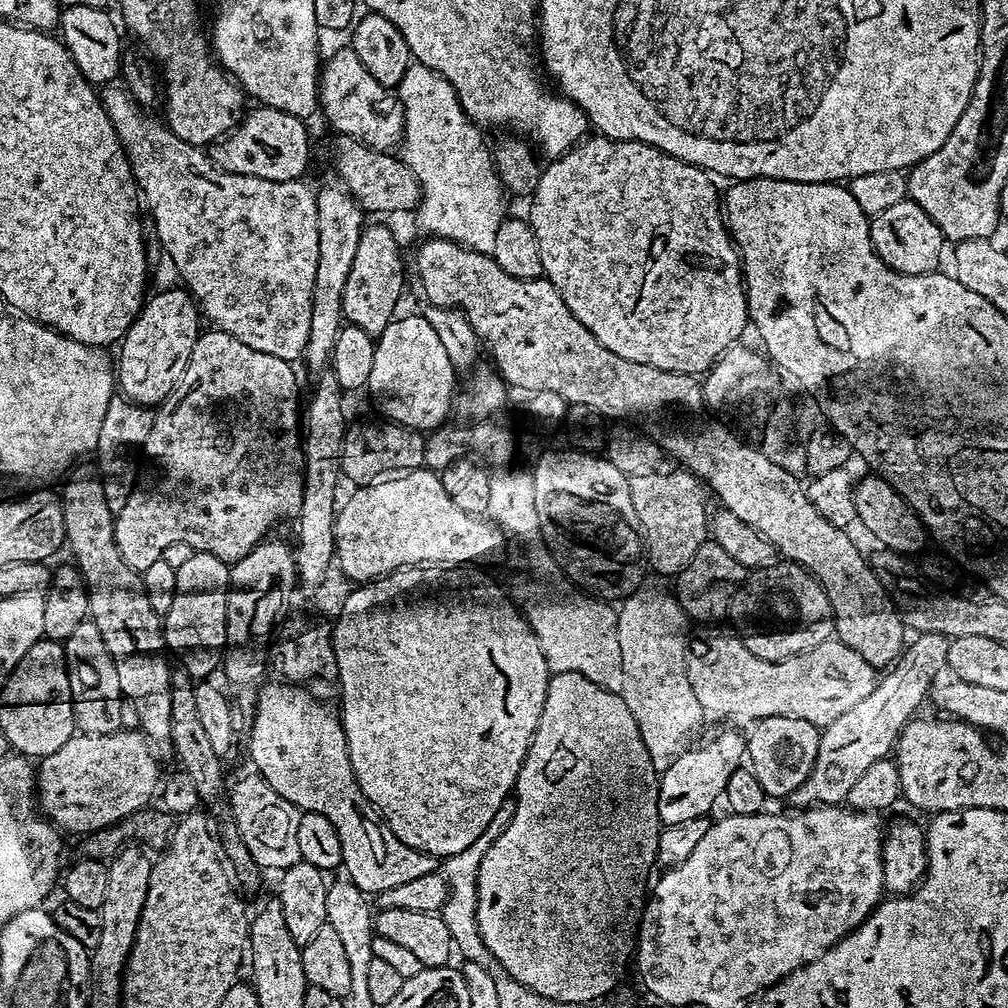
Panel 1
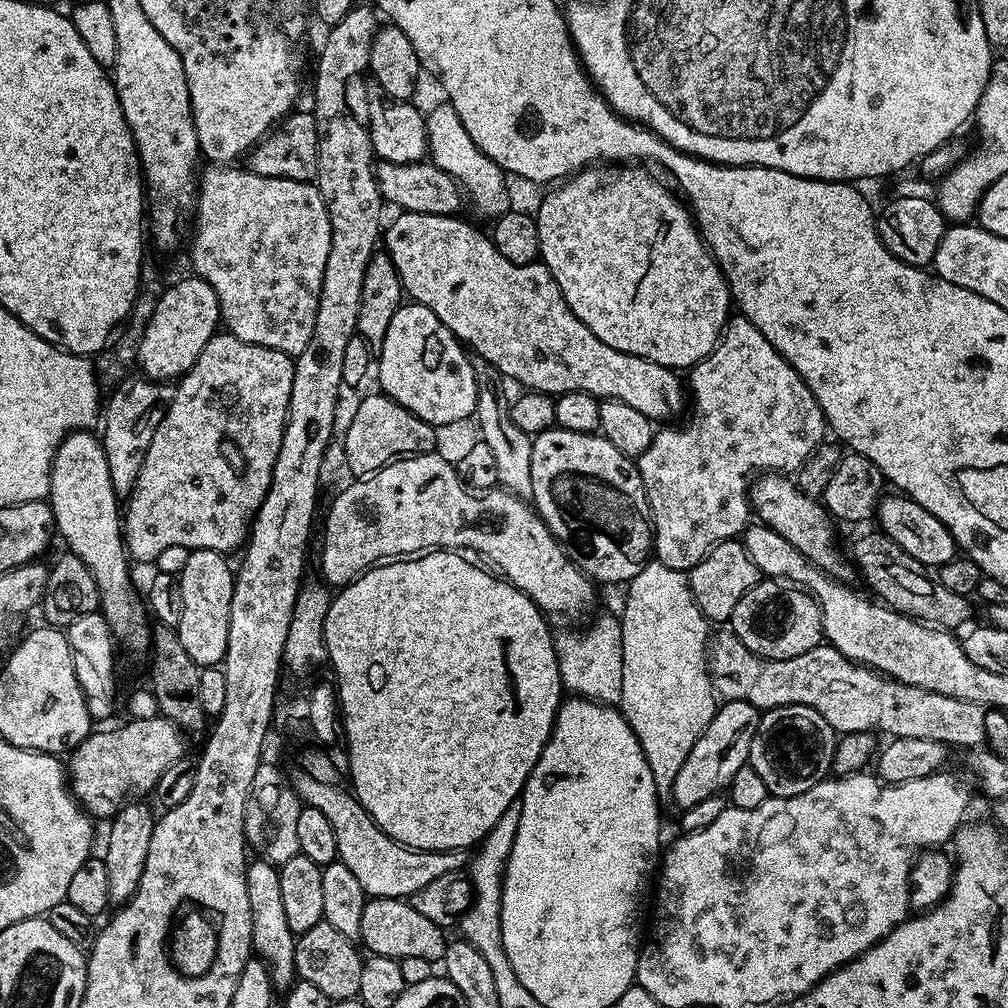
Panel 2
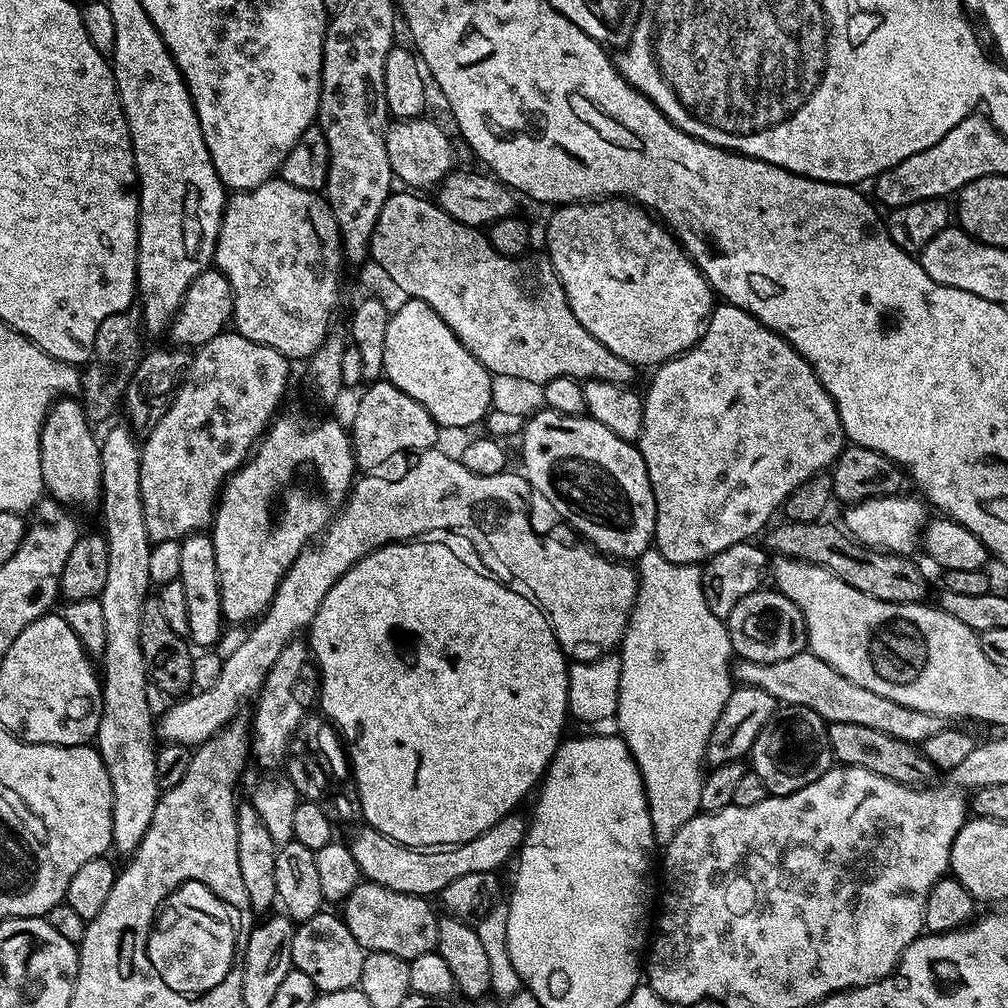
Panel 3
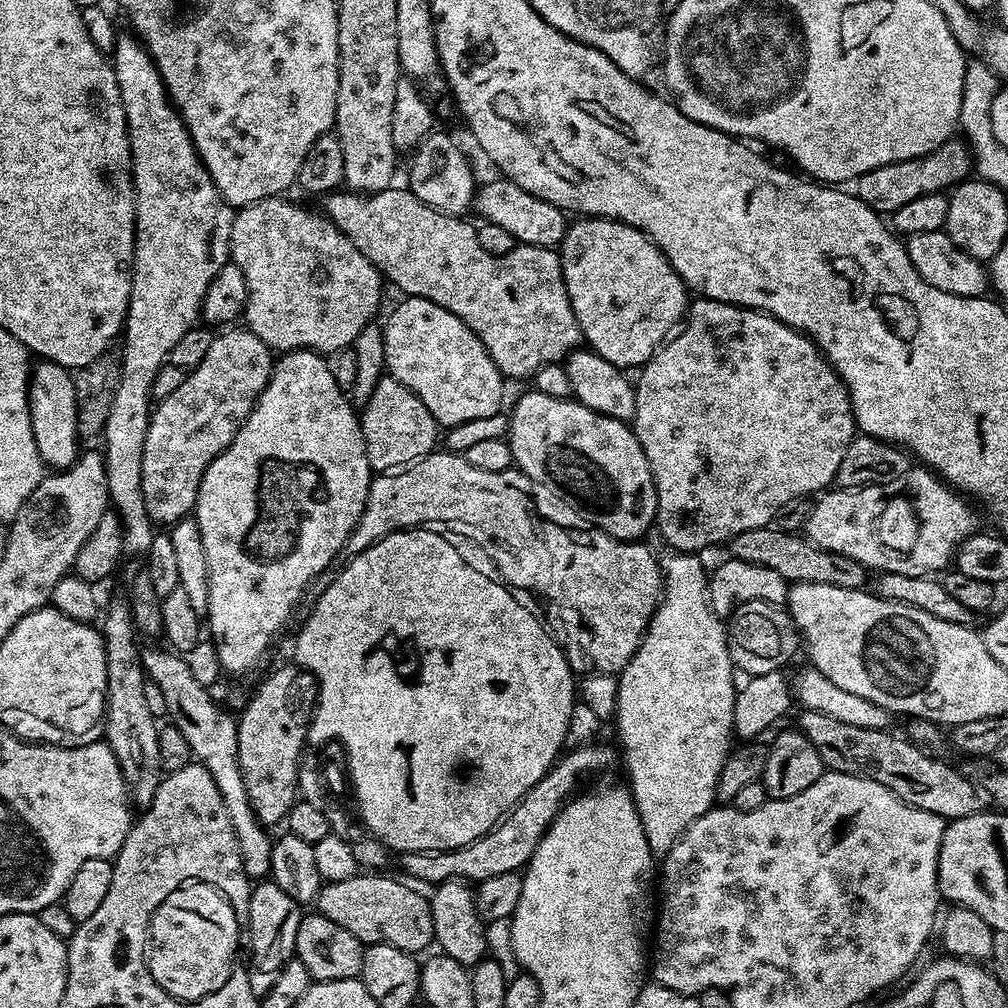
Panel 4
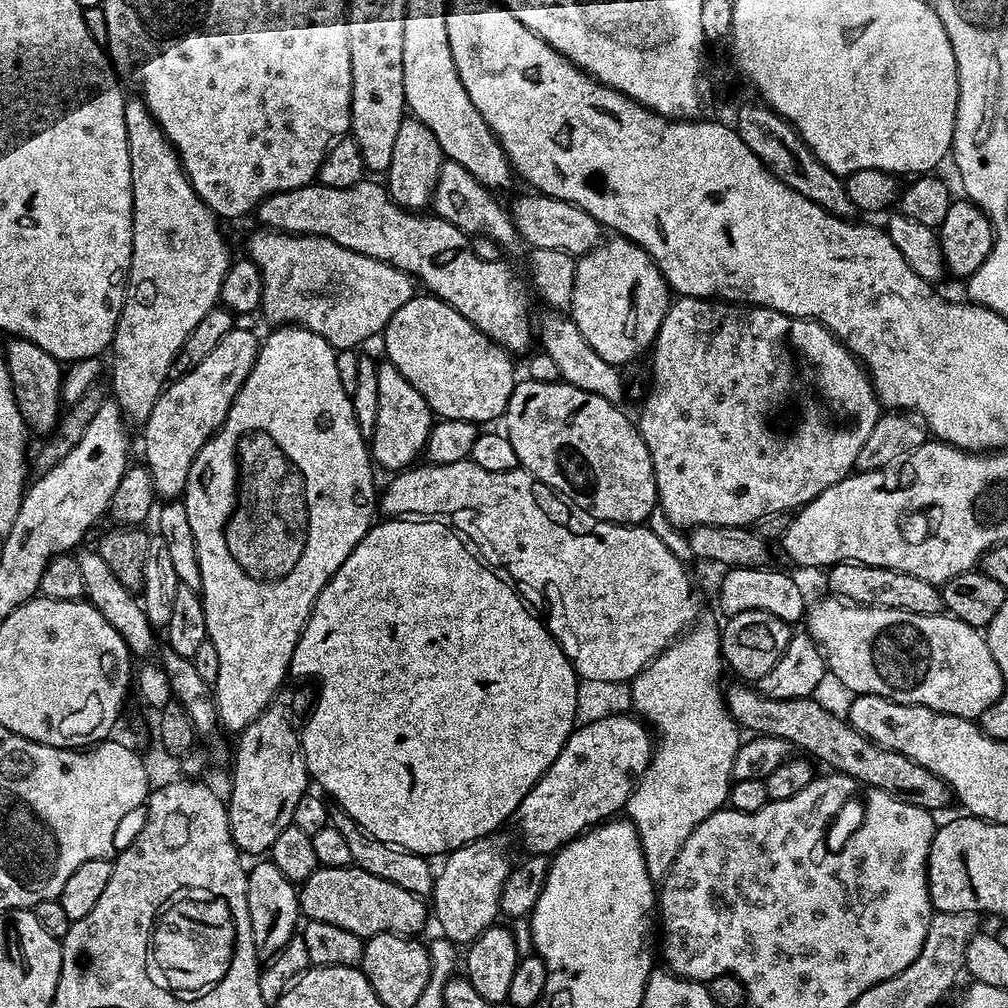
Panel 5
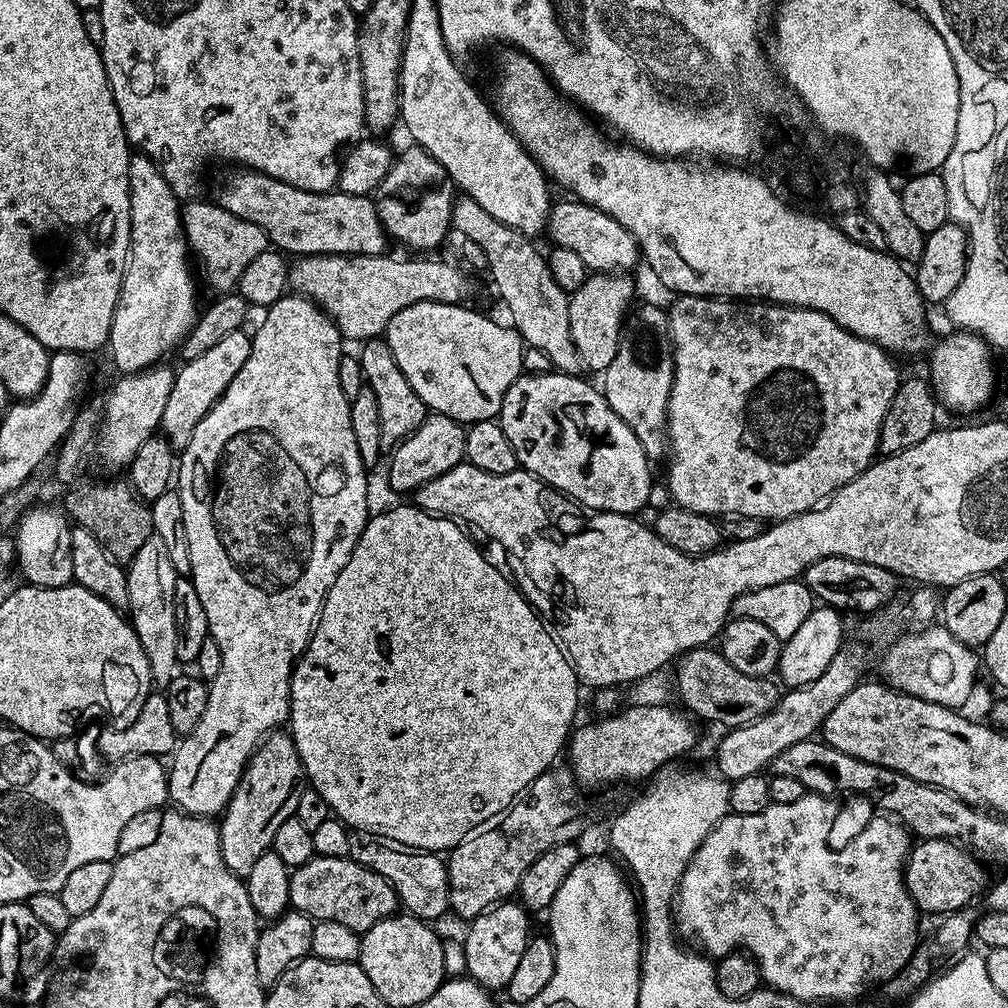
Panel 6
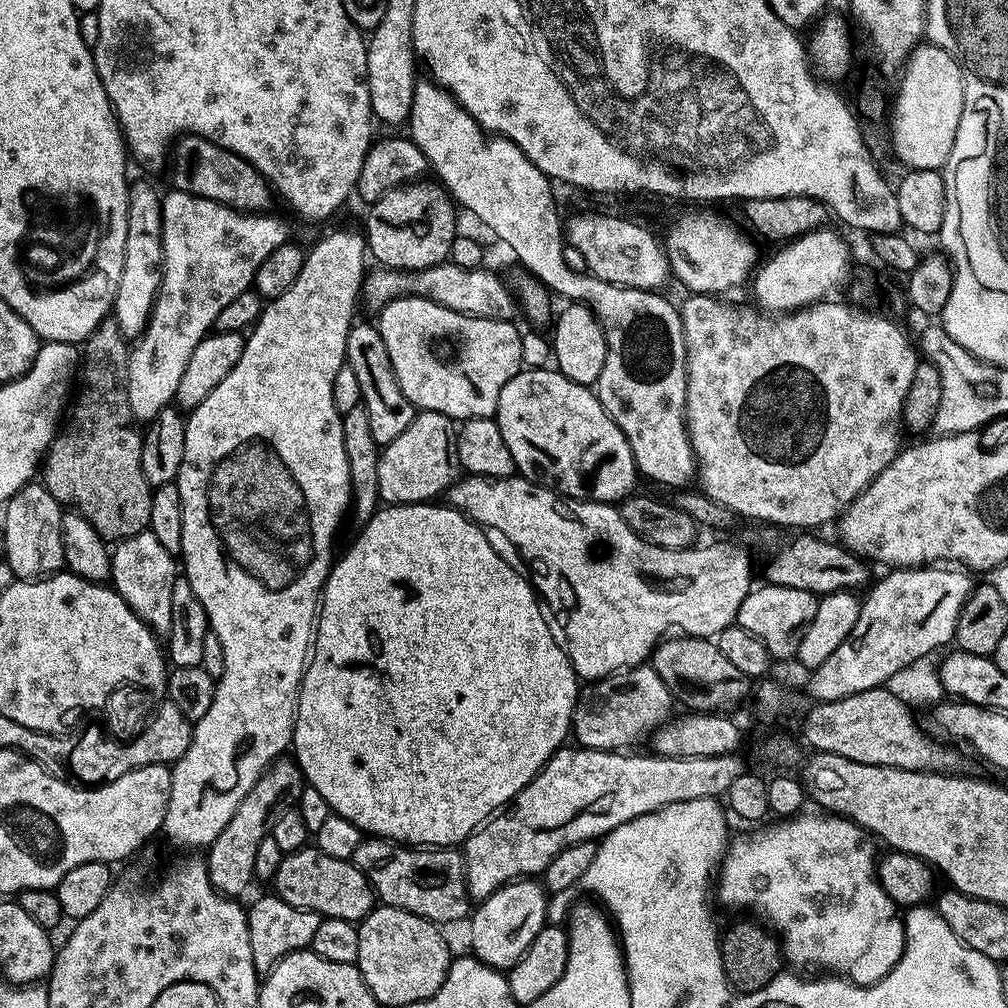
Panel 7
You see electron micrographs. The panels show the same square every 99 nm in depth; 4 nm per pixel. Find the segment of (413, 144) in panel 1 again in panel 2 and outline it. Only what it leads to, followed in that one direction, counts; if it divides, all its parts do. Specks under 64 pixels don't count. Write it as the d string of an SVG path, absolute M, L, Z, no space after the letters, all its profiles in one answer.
M441 102L436 109L426 116L428 126L428 150L427 155L431 163L437 164L446 174L456 179L456 183L472 199L472 208L480 216L495 218L509 211L508 183L509 177L497 166L478 146L474 146L474 138L466 134L466 126L462 126L462 118L447 102Z

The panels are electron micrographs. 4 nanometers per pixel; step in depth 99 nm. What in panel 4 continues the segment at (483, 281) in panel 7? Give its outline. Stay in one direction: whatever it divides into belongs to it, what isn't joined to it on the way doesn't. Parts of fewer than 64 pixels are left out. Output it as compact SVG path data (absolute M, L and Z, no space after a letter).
M269 196L256 204L239 209L232 218L230 260L246 276L248 301L242 317L247 331L254 333L270 350L277 353L307 350L335 354L351 349L364 327L377 319L385 281L380 271L319 211L311 212L292 200Z

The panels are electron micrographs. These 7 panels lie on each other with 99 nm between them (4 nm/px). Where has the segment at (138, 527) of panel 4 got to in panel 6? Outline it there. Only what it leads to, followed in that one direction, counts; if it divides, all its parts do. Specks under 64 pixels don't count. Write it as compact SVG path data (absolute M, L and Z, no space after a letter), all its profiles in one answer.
M136 154L129 159L128 193L130 194L130 226L132 227L132 242L130 245L128 266L124 270L124 281L120 287L120 301L116 304L116 309L114 310L114 318L112 319L107 342L107 347L109 349L112 348L112 360L116 363L116 368L118 370L117 373L120 374L143 372L146 368L159 365L161 361L163 361L160 359L162 359L172 347L173 351L173 349L183 341L184 337L188 335L190 329L196 325L196 317L198 315L198 307L196 308L196 284L198 288L198 280L194 275L193 265L190 263L190 249L188 247L188 240L184 236L184 225L180 223L182 204L181 201L176 198L175 194L171 192L170 186L167 185L166 178L164 178L160 172L159 165L157 165L150 157L143 154Z

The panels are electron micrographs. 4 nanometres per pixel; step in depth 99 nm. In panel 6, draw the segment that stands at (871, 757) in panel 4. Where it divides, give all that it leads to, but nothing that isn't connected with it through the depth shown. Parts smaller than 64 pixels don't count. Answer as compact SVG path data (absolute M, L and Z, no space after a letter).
M712 646L692 648L685 652L675 661L675 668L676 692L685 704L683 707L693 717L701 716L704 720L724 724L725 729L737 728L762 718L762 714L774 710L782 695L781 689L775 683L771 684L771 679L734 670L724 655Z

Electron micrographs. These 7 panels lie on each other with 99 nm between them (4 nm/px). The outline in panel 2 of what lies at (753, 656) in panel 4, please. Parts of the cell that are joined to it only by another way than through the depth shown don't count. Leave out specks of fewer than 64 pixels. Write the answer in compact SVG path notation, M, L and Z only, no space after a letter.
M771 578L761 579L734 606L731 631L749 650L768 660L789 660L821 643L824 627L816 599L802 588Z

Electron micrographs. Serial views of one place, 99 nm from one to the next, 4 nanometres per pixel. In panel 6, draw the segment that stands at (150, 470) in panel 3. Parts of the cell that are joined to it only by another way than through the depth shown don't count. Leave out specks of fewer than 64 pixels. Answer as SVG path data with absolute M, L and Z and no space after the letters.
M241 330L234 334L226 334L206 354L187 361L184 369L176 372L176 381L170 390L170 399L166 402L166 410L162 410L160 428L162 434L168 439L173 449L183 450L194 434L194 426L202 422L202 418L218 402L218 398L234 382L234 374L242 370L246 358L250 358L252 349L252 336L247 331Z

